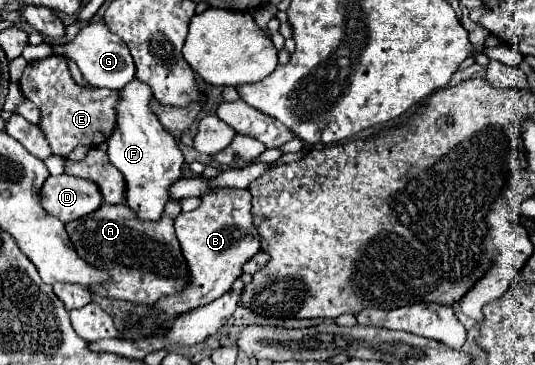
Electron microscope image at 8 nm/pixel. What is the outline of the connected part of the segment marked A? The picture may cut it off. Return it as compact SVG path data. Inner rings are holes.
M172 201L164 207L164 219L156 223L142 221L128 205L102 205L92 215L66 223L68 237L80 259L108 273L108 281L88 287L96 297L124 299L134 305L154 305L162 295L174 295L188 283L188 269L174 235L174 219L180 203Z

